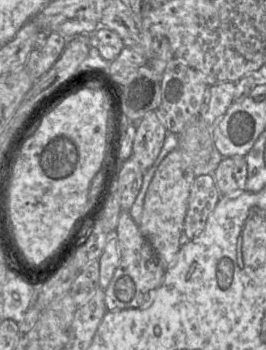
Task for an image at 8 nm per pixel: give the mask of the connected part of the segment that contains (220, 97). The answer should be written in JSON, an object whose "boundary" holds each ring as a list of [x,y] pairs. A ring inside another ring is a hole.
{"boundary":[[[234,82],[210,86],[200,110],[200,118],[208,125],[214,125],[234,102],[234,93]]]}

